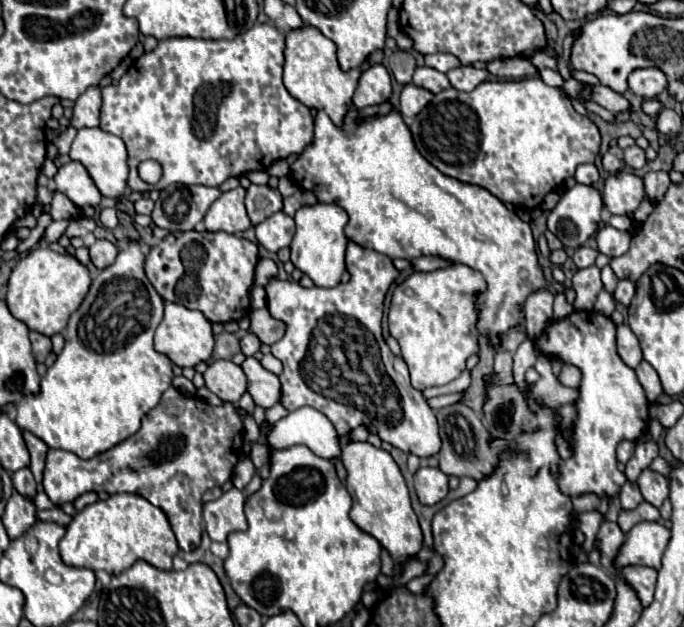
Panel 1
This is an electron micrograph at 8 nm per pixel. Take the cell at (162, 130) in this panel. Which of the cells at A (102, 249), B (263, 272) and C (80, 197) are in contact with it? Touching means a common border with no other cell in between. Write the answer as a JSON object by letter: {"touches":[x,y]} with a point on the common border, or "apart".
{"A":"apart","B":"apart","C":"apart"}

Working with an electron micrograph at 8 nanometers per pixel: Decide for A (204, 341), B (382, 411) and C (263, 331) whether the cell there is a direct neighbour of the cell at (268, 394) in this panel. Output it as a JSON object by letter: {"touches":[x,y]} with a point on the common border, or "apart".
{"A":"apart","B":{"touches":[281,389]},"C":"apart"}

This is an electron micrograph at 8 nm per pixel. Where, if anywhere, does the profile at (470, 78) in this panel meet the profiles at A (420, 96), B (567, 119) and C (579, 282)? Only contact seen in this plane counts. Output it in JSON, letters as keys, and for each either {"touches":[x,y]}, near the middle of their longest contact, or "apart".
{"A":"apart","B":{"touches":[470,90]},"C":"apart"}

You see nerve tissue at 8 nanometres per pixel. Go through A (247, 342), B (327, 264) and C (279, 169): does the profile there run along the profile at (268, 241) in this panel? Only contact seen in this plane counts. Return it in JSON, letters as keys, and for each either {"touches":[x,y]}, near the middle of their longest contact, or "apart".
{"A":"apart","B":{"touches":[294,231]},"C":"apart"}

